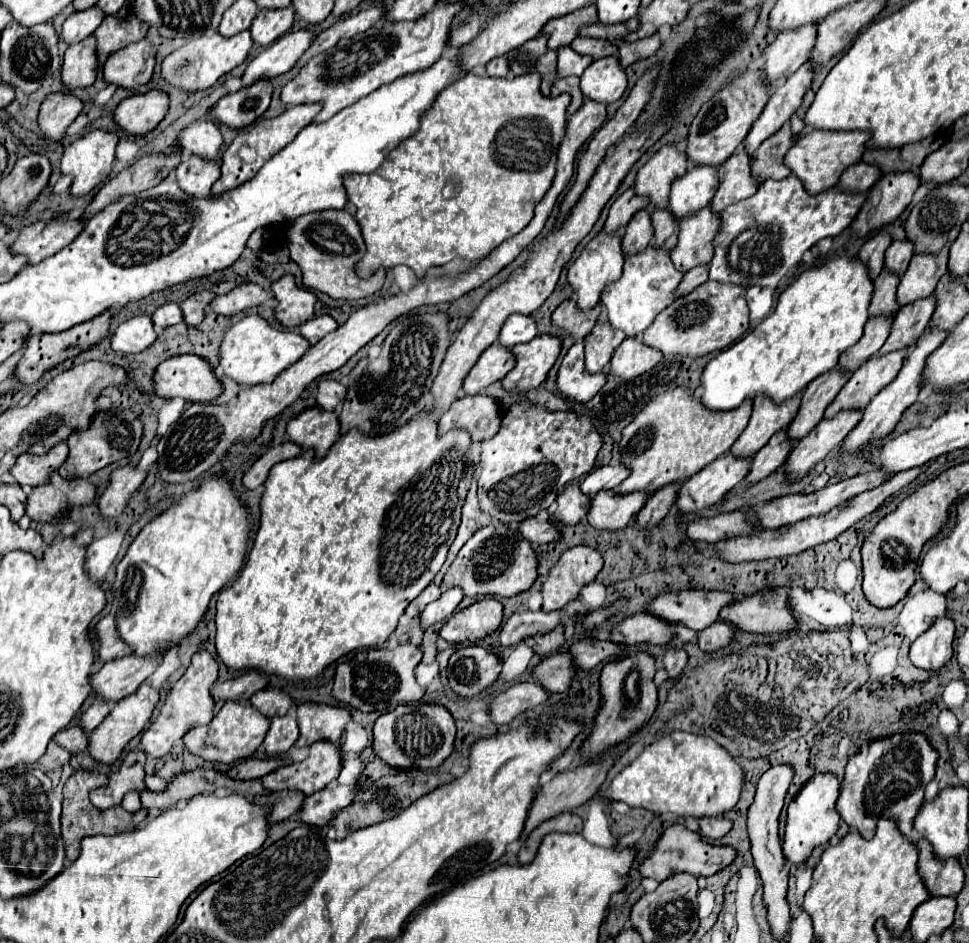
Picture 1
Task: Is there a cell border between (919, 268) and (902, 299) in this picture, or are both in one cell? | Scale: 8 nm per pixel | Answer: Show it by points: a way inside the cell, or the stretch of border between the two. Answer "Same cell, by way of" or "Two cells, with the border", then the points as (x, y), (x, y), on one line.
Same cell, by way of (909, 283)

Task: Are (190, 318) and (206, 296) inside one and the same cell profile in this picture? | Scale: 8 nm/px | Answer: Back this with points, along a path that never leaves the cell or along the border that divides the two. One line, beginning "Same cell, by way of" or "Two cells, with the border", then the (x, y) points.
Same cell, by way of (193, 316)

